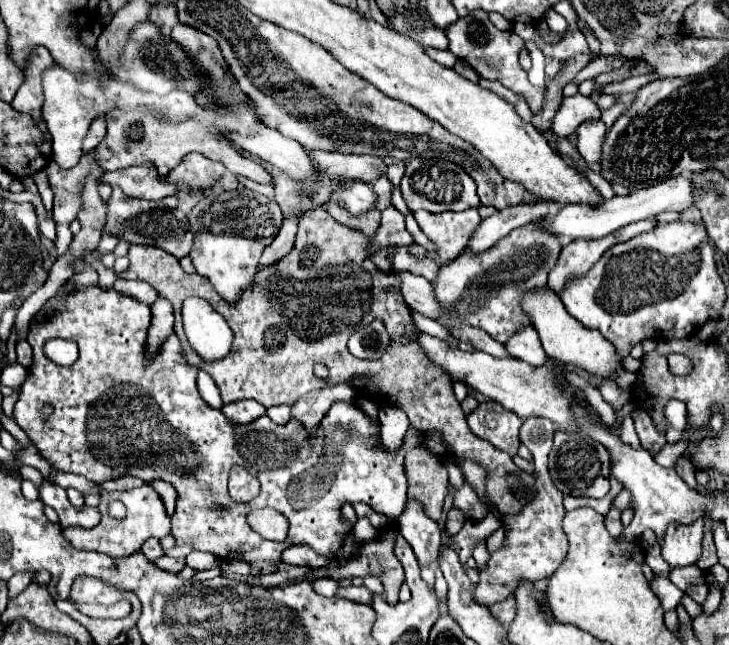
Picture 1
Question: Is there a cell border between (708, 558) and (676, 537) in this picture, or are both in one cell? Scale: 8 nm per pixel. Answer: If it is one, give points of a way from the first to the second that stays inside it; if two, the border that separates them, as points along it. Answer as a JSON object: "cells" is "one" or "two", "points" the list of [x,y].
{"cells":"two","points":[[696,565],[697,562],[699,562],[699,560],[701,559],[702,539],[704,536],[704,531]]}

